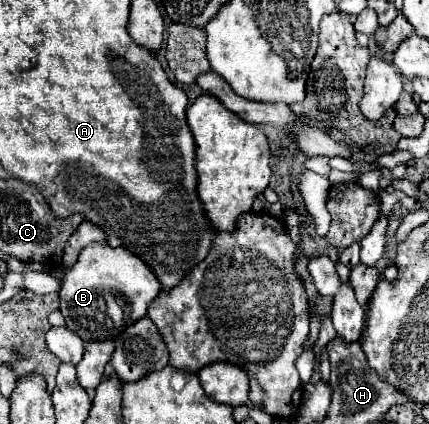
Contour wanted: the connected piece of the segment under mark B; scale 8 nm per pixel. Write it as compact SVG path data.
M108 244L86 246L78 262L66 270L60 290L60 312L66 326L74 330L84 342L116 338L130 324L146 316L150 302L162 292L156 274L138 256L126 248L112 248Z

